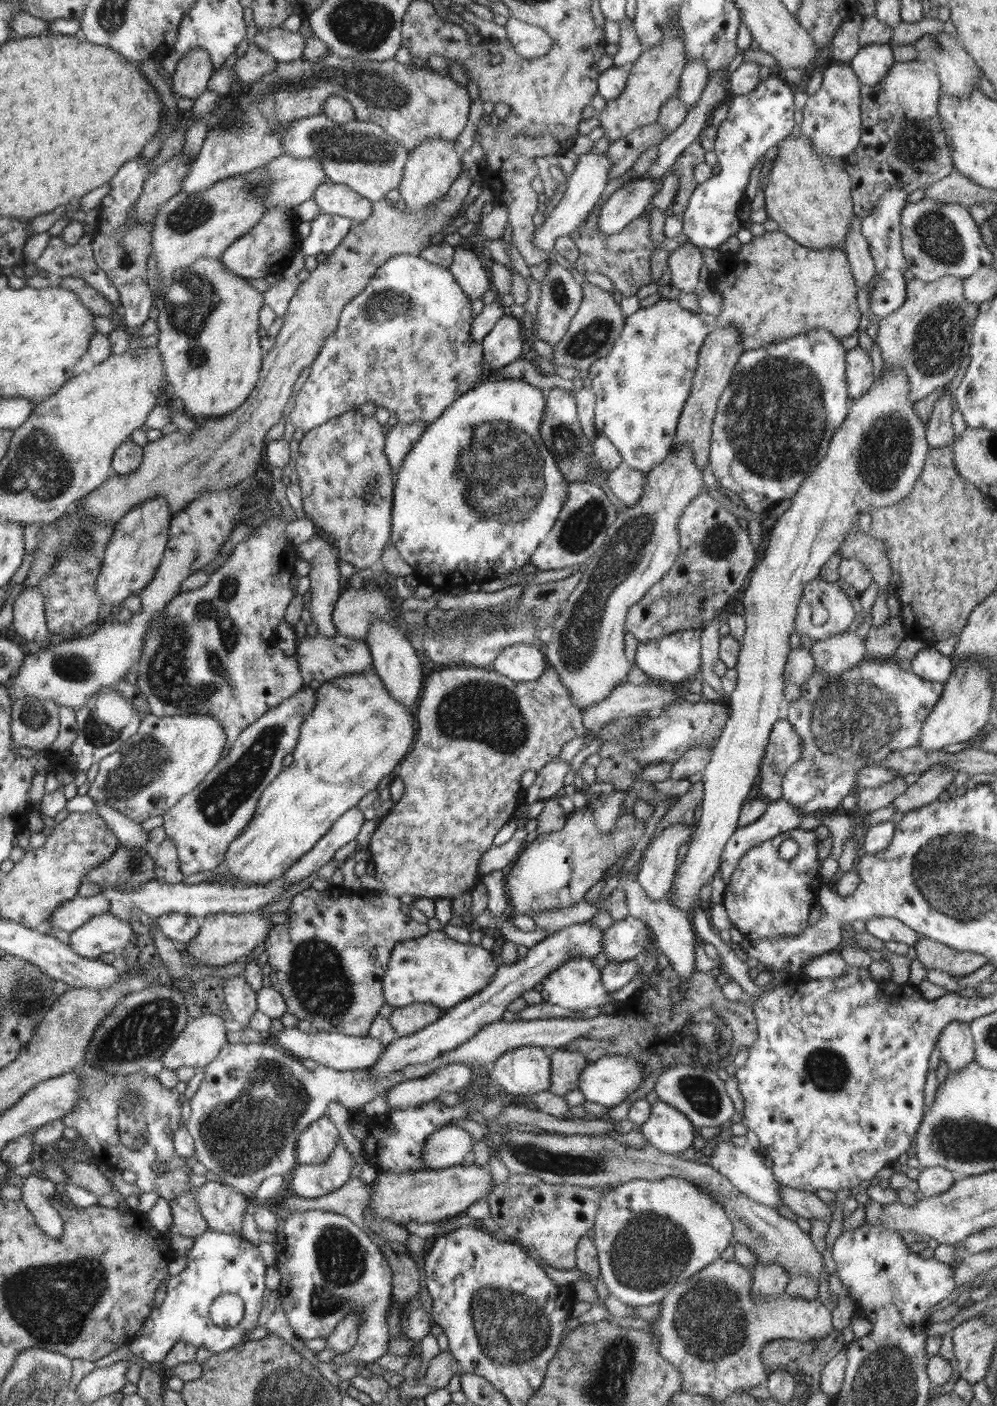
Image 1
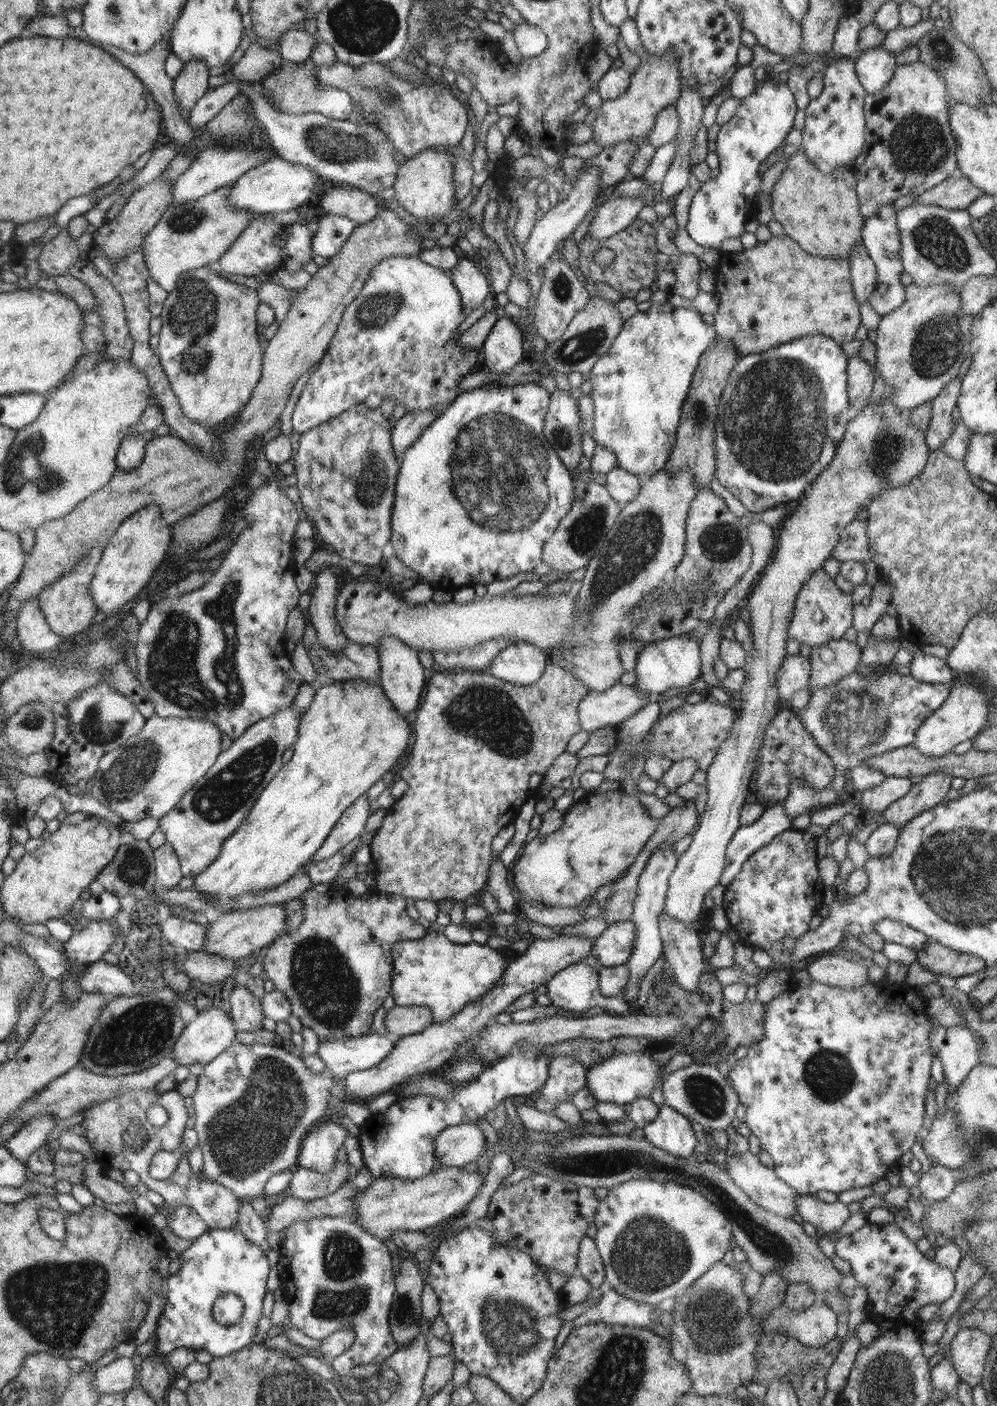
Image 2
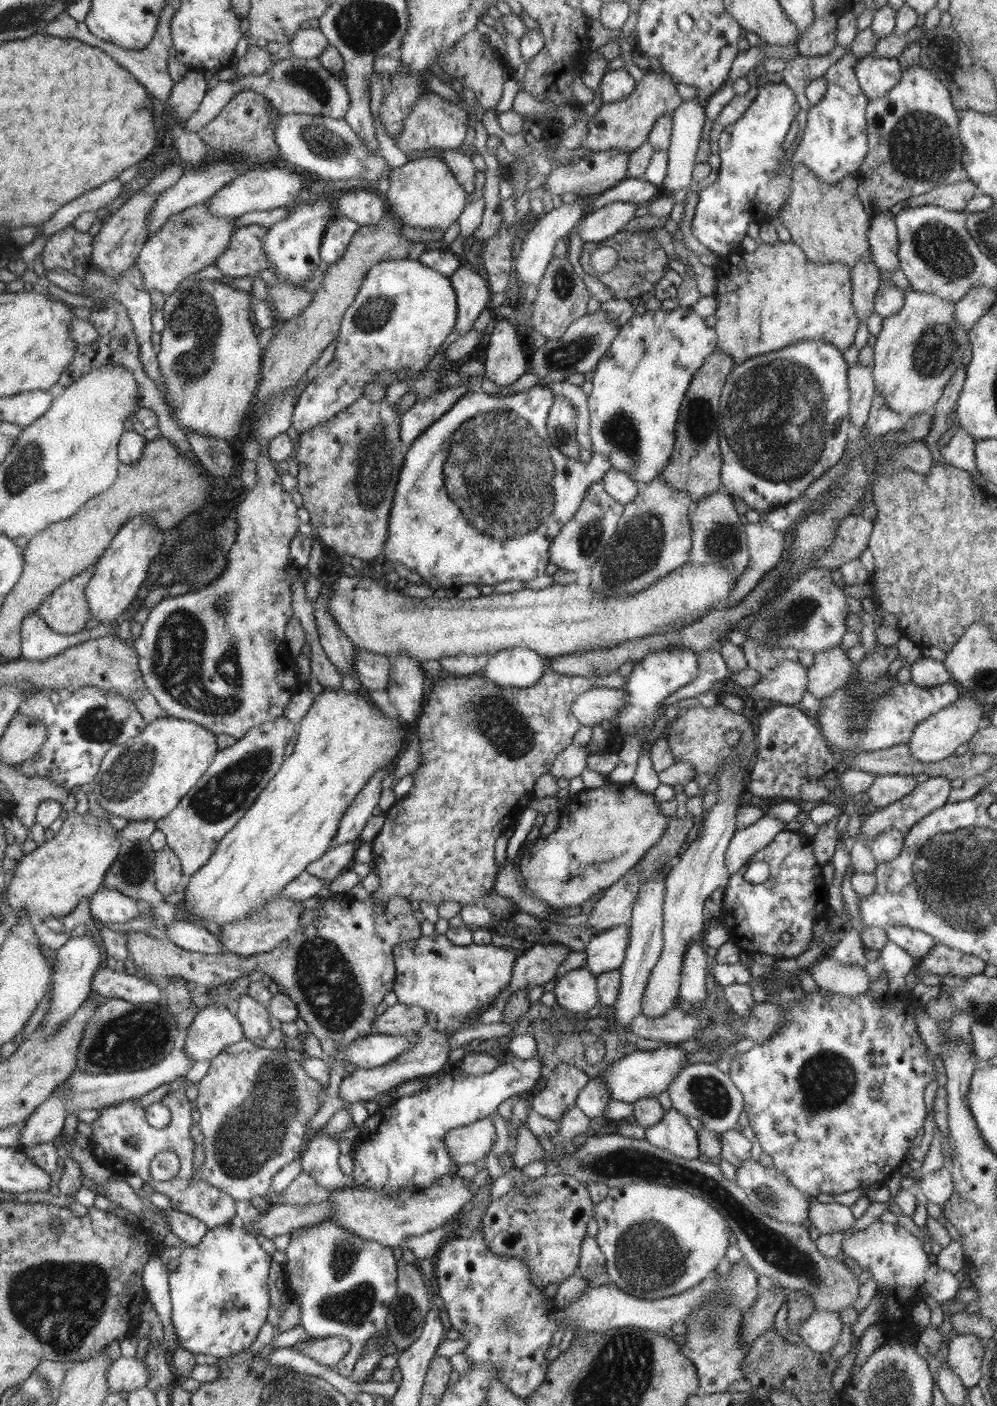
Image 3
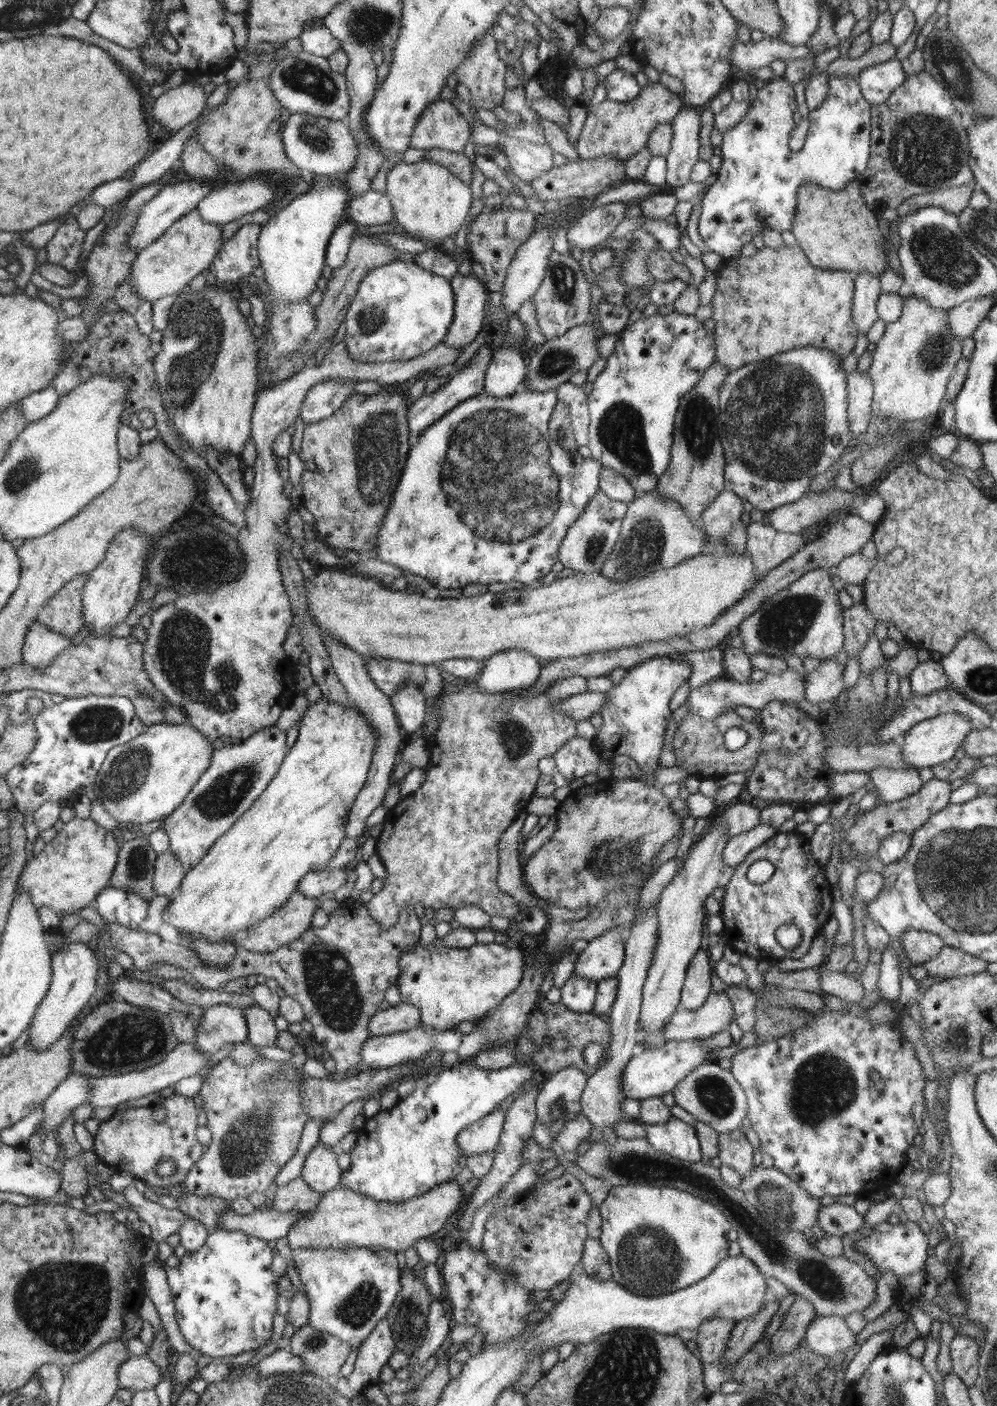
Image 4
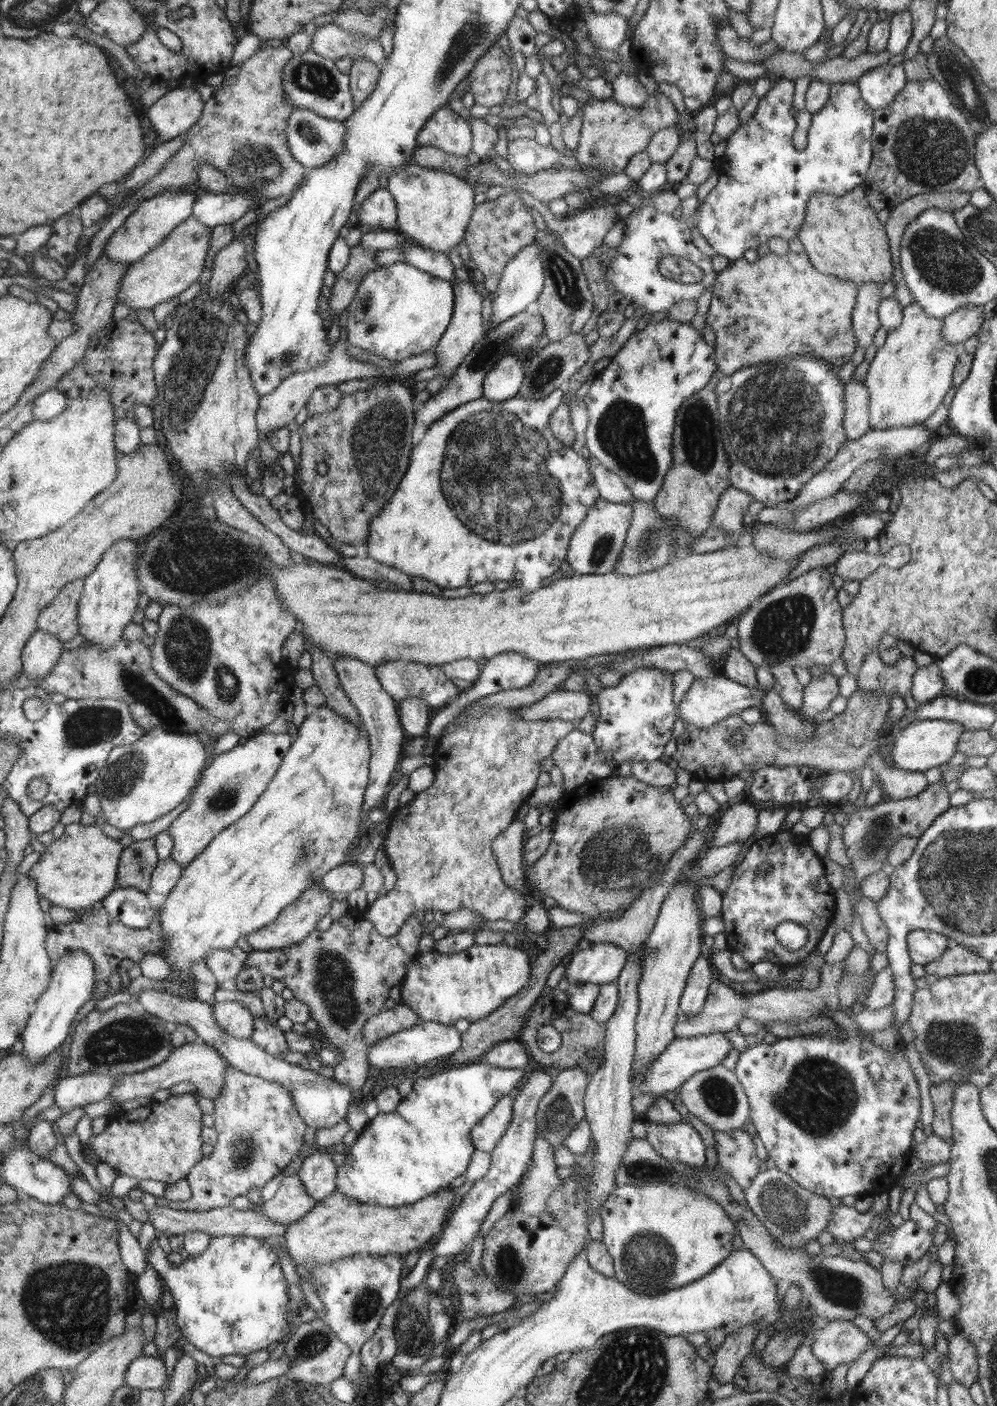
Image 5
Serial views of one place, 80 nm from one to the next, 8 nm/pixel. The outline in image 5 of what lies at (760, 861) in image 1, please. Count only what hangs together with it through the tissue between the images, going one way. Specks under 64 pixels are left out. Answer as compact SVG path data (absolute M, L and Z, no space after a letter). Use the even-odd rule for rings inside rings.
M791 830L776 831L773 835L764 835L756 838L744 856L743 862L735 865L732 875L732 883L722 895L721 917L725 924L723 933L727 938L727 948L744 957L746 962L772 962L781 968L794 965L806 958L815 950L821 941L827 927L832 922L836 903L834 898L838 895L826 881L825 866L823 860L813 851L810 846L809 835L792 833ZM762 864L770 864L770 873L761 876L759 868ZM784 921L795 922L808 930L808 940L800 950L788 950L782 946L775 937L774 929Z

